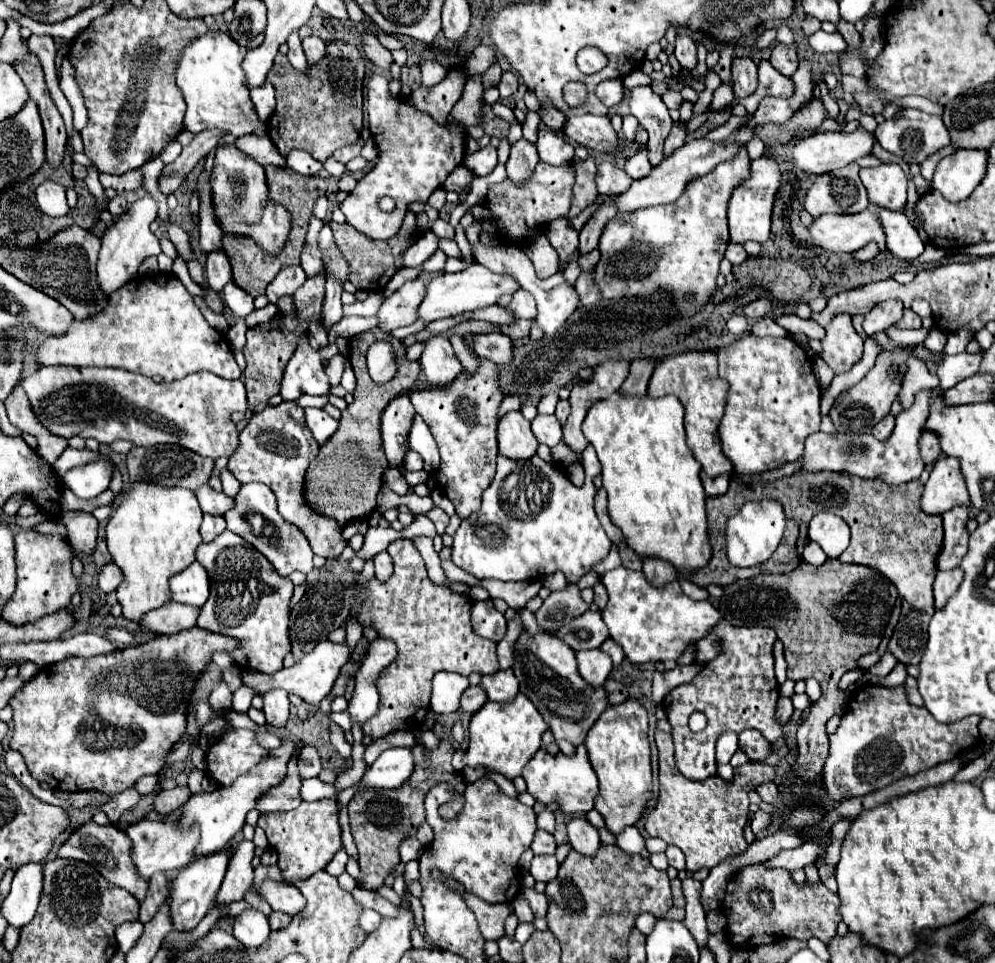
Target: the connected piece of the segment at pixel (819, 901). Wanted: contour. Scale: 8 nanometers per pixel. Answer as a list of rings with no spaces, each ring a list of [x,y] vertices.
[[[765,861],[737,871],[725,889],[723,913],[727,917],[727,935],[729,941],[737,947],[741,945],[763,945],[773,943],[779,937],[797,937],[811,939],[817,937],[827,943],[837,935],[839,915],[839,897],[829,891],[823,883],[811,887],[797,887],[789,871],[767,867]]]

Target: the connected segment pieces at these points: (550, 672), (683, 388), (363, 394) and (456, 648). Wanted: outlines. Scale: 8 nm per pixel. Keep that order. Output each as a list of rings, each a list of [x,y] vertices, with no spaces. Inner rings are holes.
[[[527,629],[521,631],[515,643],[515,663],[513,673],[519,679],[521,693],[527,695],[539,709],[543,719],[549,723],[555,741],[569,741],[573,745],[583,743],[589,727],[607,709],[607,693],[603,687],[589,687],[577,671],[575,653],[563,639],[549,633],[529,635]]]
[[[685,351],[679,355],[665,357],[653,371],[653,377],[649,381],[649,395],[677,395],[681,399],[685,407],[687,445],[707,475],[715,477],[733,469],[731,461],[727,461],[721,451],[717,435],[717,427],[727,405],[727,381],[717,375],[717,355],[713,351]]]
[[[371,329],[365,333],[359,333],[349,339],[349,361],[357,377],[357,389],[353,393],[355,401],[341,413],[339,429],[327,439],[327,443],[321,445],[319,455],[311,461],[307,473],[305,473],[305,487],[303,497],[311,509],[315,509],[317,515],[327,515],[329,519],[335,519],[339,527],[357,521],[367,519],[375,507],[377,507],[377,493],[383,485],[383,471],[387,467],[387,459],[383,455],[381,447],[381,431],[379,431],[379,419],[383,413],[383,407],[399,393],[409,391],[419,375],[419,363],[411,363],[405,359],[405,347],[399,339],[395,339],[393,353],[397,363],[397,373],[387,383],[373,383],[369,377],[367,365],[365,365],[365,351],[377,343],[383,341],[385,335],[379,329]]]
[[[409,539],[389,543],[387,551],[393,559],[395,573],[385,583],[373,577],[363,585],[357,579],[355,599],[349,609],[349,619],[357,619],[363,629],[373,627],[381,639],[391,639],[397,645],[397,657],[379,673],[375,683],[381,695],[379,713],[362,726],[363,734],[373,735],[375,739],[399,729],[417,731],[423,725],[435,673],[453,671],[469,677],[471,673],[487,675],[499,671],[497,645],[491,639],[479,637],[471,627],[473,599],[433,583],[421,553]]]

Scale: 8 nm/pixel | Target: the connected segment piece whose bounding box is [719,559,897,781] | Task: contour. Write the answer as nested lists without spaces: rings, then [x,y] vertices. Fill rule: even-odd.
[[[827,559],[819,567],[801,561],[791,573],[757,575],[723,587],[719,613],[725,621],[731,625],[763,625],[775,629],[785,645],[787,669],[795,669],[795,679],[813,677],[821,683],[821,697],[811,705],[807,719],[797,729],[799,777],[815,781],[821,775],[829,755],[825,723],[847,707],[847,693],[839,689],[839,679],[845,671],[857,669],[855,661],[861,655],[873,653],[879,647],[895,601],[897,589],[879,571],[839,563],[839,559]]]

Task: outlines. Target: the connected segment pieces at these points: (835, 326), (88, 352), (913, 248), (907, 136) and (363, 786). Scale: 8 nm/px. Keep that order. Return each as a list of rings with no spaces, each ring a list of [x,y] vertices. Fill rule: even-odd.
[[[837,315],[825,327],[825,339],[821,341],[821,359],[835,371],[849,371],[857,359],[863,357],[863,339],[851,325],[851,315]]]
[[[173,273],[143,275],[111,293],[109,307],[95,319],[75,321],[63,337],[49,337],[31,349],[39,367],[119,367],[145,377],[161,375],[165,381],[181,379],[195,371],[209,371],[223,379],[239,379],[241,369],[233,359],[229,341],[205,321],[193,295]]]
[[[873,207],[879,213],[879,221],[883,225],[883,233],[887,239],[887,249],[897,257],[919,257],[925,249],[915,225],[907,219],[903,211],[889,211],[885,207]]]
[[[905,109],[897,117],[885,119],[883,123],[877,125],[875,137],[877,137],[877,141],[881,143],[881,147],[885,151],[895,153],[897,157],[907,161],[909,165],[911,163],[917,163],[917,165],[923,163],[929,155],[933,155],[935,151],[939,151],[941,147],[951,143],[949,131],[947,131],[941,115],[929,115],[929,113],[923,113],[919,109]]]
[[[387,749],[359,779],[359,791],[395,789],[413,773],[413,755],[409,749]]]

